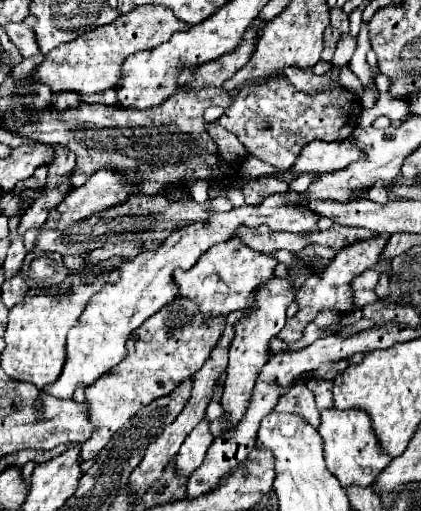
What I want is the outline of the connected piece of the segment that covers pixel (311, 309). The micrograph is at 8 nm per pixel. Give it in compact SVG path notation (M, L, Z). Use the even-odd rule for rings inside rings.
M374 234L372 238L366 238L362 242L354 242L354 246L344 246L336 258L322 270L320 276L316 274L310 274L304 284L298 288L296 292L296 302L300 302L300 310L294 318L290 318L284 326L284 330L278 334L278 338L282 338L286 344L294 344L296 340L302 338L302 332L304 328L316 318L316 314L322 310L322 308L330 308L330 310L338 310L338 312L348 312L354 304L352 304L352 288L350 288L350 282L352 278L356 278L358 274L362 274L364 270L368 268L374 268L376 262L380 262L380 254L384 250L384 246L388 244L390 240L390 234Z

